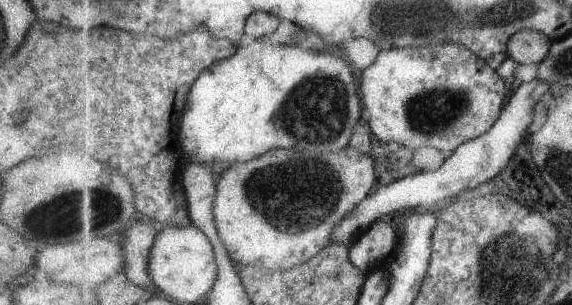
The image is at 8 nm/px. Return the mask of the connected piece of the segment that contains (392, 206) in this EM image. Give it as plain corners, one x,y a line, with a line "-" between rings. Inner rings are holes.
535,78
531,83
520,85
507,100
501,117
491,130
474,140
462,143
439,169
427,173
422,171
415,175
411,174
387,187
380,186
367,199
361,201
359,206
351,211
345,219
339,221
339,225
331,233
331,244
341,243
341,245
351,246
360,234
372,226
373,222
383,215
399,211
403,207
435,209
435,205
439,205
442,212
450,202
465,197
467,191
473,193
477,185
499,175
499,171
505,169
507,163
511,161
511,157
515,155
519,143
529,137
526,131
529,130
528,127
533,121
533,107
547,92
549,92
549,83
545,83
541,79
-
449,197
453,197
453,199
449,199

